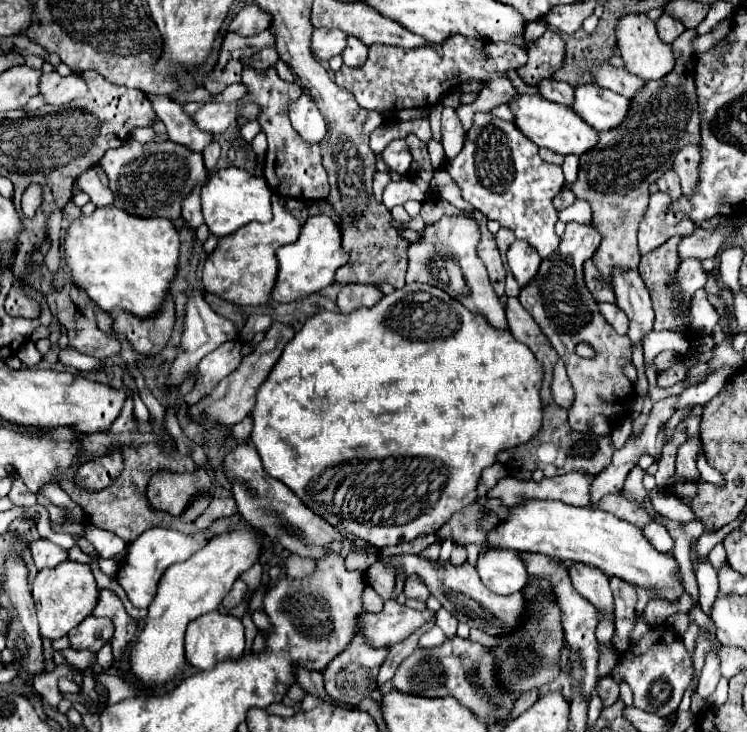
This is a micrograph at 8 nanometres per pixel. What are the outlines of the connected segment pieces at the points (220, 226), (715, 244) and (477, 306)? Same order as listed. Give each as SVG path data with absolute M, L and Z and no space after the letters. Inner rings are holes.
M223 167L215 171L207 185L201 189L203 217L209 231L217 237L229 235L249 221L269 221L271 219L271 189L263 177L255 177L237 167Z
M695 229L693 235L683 237L677 245L677 255L681 261L685 259L709 259L715 257L721 247L725 245L727 237L731 235L729 229L717 229L717 231L709 231L709 229Z
M465 215L441 217L435 225L425 227L425 231L421 233L421 243L413 243L409 247L407 283L419 281L435 285L445 293L449 293L453 299L457 299L471 313L483 315L491 327L499 331L509 331L505 309L489 285L485 265L477 257L477 243L479 243L479 227L471 217Z

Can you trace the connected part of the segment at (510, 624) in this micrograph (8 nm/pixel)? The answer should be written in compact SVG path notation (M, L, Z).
M377 551L377 559L381 563L385 563L389 569L393 569L395 579L399 575L405 575L405 579L409 579L411 575L419 577L425 583L425 587L429 589L429 593L443 605L443 609L453 613L461 623L465 623L469 627L479 627L489 635L503 635L505 631L513 631L513 627L517 627L517 619L521 619L521 611L525 609L521 593L497 595L497 593L485 589L475 567L471 567L467 561L463 565L451 565L451 561L441 565L439 561L431 561L421 555L385 557L379 551Z

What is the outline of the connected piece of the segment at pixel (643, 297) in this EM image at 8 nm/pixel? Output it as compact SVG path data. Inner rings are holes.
M617 271L617 275L613 275L613 291L617 305L629 317L631 345L643 345L643 337L653 331L653 309L639 271Z

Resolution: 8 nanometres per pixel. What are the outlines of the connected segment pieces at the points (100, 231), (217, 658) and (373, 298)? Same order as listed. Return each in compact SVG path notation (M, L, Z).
M113 205L97 207L91 215L81 215L73 219L67 227L67 235L63 239L63 267L71 271L73 283L79 285L103 311L125 309L137 317L149 317L161 309L161 301L165 293L171 291L171 283L177 271L179 259L179 233L163 217L135 217L123 209Z
M211 611L205 613L197 619L193 619L187 625L187 635L185 635L185 657L187 661L199 669L199 671L207 671L213 669L217 663L225 661L225 659L241 659L245 649L245 635L243 635L243 623L239 617L231 615L231 613L219 613L219 611Z
M345 285L337 295L337 305L341 313L355 311L359 307L373 307L383 297L377 285Z

